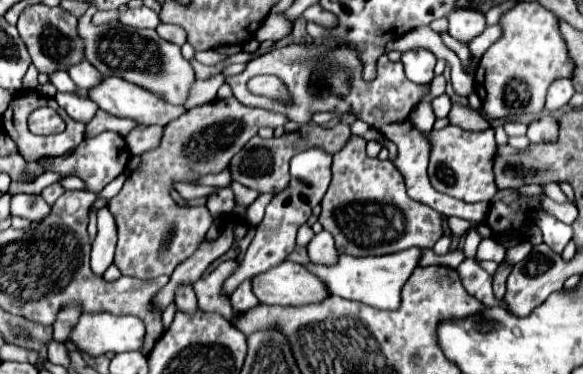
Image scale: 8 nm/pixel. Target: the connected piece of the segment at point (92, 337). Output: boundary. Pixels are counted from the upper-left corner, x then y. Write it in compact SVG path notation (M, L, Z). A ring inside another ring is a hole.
M106 311L82 313L78 323L72 327L68 341L74 343L78 351L82 351L90 357L98 357L98 355L104 355L108 351L112 351L112 353L140 351L142 343L144 343L144 325L134 315L112 315L112 313L106 313Z

